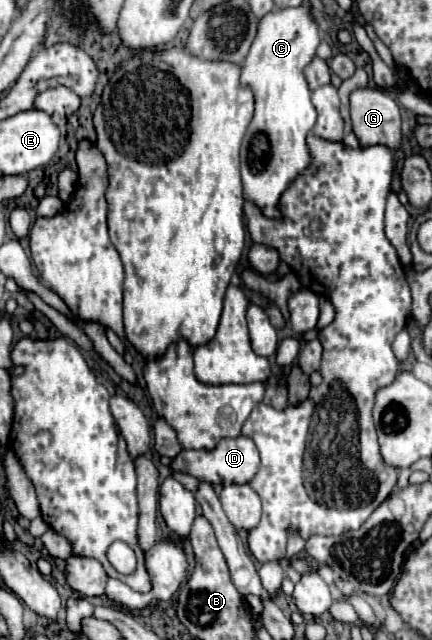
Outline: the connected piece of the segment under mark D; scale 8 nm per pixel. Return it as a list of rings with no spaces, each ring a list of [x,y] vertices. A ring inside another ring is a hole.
[[[237,436],[237,438],[223,438],[213,450],[181,450],[173,462],[171,462],[173,472],[183,472],[191,474],[201,482],[207,484],[247,484],[259,470],[259,454],[255,448],[255,442],[247,436]]]

